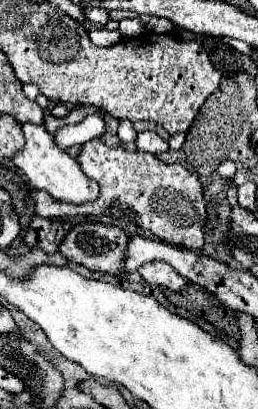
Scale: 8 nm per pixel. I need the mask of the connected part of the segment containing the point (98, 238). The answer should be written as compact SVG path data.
M84 221L70 229L70 233L60 243L58 251L68 259L84 265L90 271L102 271L108 275L122 273L122 247L126 247L126 233L114 225L102 225L98 221Z

